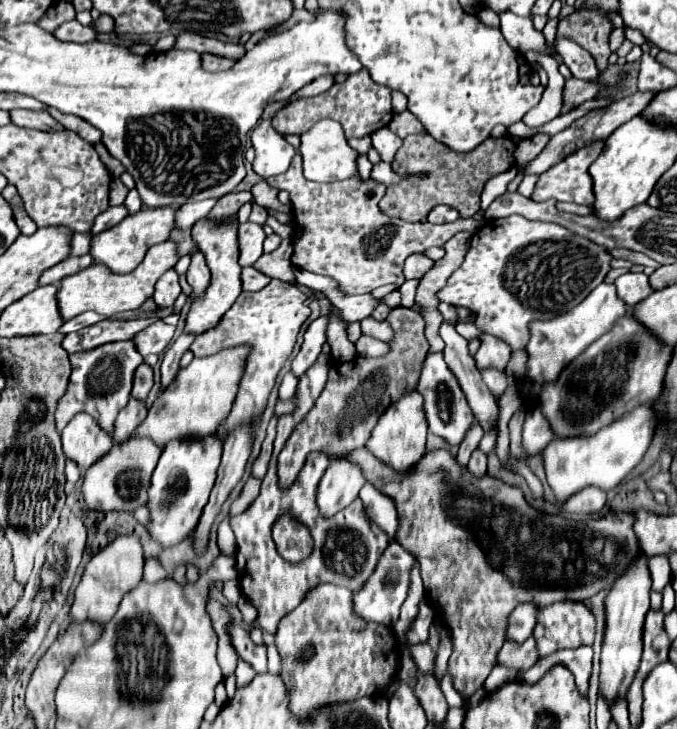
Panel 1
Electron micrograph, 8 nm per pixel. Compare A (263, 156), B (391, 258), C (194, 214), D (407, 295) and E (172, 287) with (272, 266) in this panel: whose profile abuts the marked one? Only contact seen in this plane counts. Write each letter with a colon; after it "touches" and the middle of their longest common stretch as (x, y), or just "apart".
A: apart
B: touches (292, 252)
C: apart
D: apart
E: apart

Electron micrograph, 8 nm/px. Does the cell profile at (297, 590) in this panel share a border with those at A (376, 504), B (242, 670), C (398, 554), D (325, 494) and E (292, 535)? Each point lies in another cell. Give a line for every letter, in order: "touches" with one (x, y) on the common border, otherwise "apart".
A: touches (376, 524)
B: apart
C: touches (375, 567)
D: touches (315, 495)
E: touches (275, 543)

